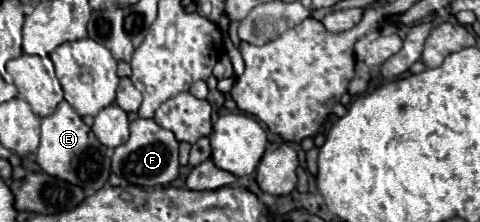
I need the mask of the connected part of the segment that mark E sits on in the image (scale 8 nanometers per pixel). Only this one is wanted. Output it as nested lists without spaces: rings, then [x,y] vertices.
[[[62,101],[50,117],[42,119],[42,139],[40,139],[36,163],[48,175],[82,187],[86,195],[94,195],[100,187],[108,183],[110,149],[104,147],[96,139],[94,131],[88,125],[84,125],[82,117],[66,101]]]

